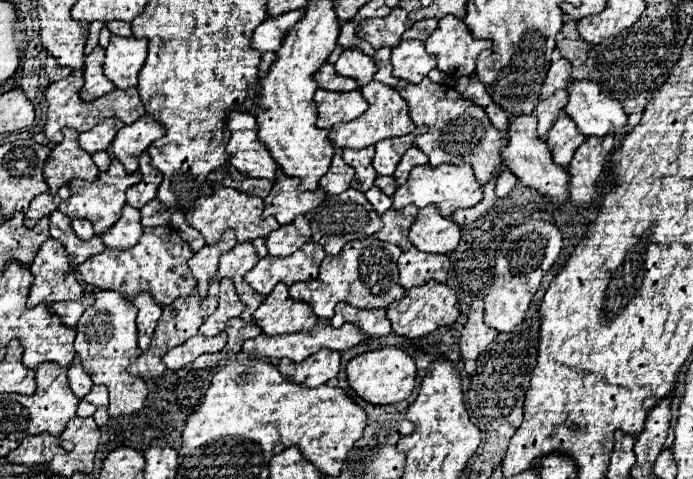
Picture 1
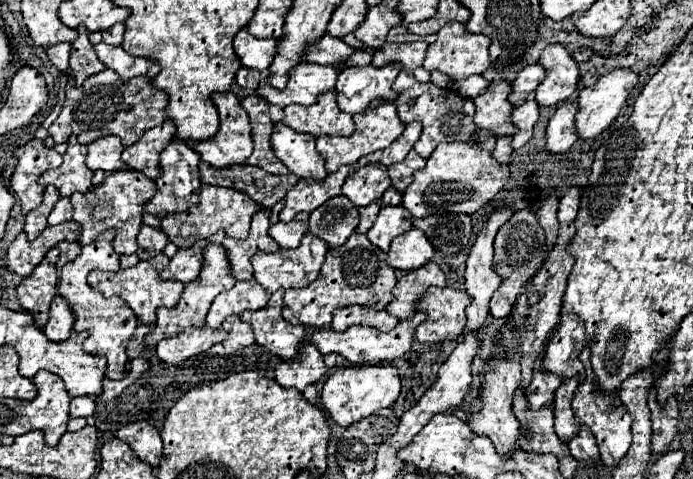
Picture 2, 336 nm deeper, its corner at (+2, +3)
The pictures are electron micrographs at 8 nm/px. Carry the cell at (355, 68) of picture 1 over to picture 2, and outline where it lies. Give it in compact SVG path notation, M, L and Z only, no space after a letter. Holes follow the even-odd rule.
M393 62L383 68L363 66L363 68L345 68L337 78L337 104L347 114L367 112L375 100L397 100L393 82L401 72L401 64Z

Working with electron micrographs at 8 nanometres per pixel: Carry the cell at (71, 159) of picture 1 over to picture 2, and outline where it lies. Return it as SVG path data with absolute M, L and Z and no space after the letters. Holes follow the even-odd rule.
M71 136L67 142L67 152L63 154L65 160L59 168L47 170L41 178L41 186L53 184L61 196L71 196L73 192L87 192L91 188L93 172L85 166L87 146L77 142L77 136Z

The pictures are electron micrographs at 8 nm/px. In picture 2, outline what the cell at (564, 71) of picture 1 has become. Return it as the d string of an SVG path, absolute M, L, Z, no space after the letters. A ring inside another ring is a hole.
M541 64L525 66L525 68L517 74L517 78L515 78L513 86L511 86L511 96L509 96L511 104L513 104L513 106L521 106L521 104L525 102L527 94L533 92L533 90L539 86L539 82L543 80L543 76L545 76L545 72L543 72L543 66L541 66Z

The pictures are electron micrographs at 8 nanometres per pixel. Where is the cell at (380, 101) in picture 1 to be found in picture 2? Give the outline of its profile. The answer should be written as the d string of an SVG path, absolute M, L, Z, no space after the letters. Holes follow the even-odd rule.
M393 102L377 104L377 106L369 108L363 114L355 114L353 120L355 120L355 132L353 132L353 136L349 136L349 138L319 136L317 138L317 148L319 148L319 154L325 160L325 170L327 172L337 172L337 168L343 166L343 164L355 164L361 156L367 156L367 154L371 154L375 150L381 150L381 148L387 148L403 132L403 128L405 128L403 122L397 116L397 108L395 108Z

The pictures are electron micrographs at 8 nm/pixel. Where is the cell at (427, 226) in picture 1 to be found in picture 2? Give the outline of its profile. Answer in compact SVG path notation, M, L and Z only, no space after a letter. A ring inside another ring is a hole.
M411 228L409 232L397 236L391 242L391 248L387 252L387 262L391 268L399 270L415 270L431 260L435 254L435 248L431 242L419 232L417 228Z

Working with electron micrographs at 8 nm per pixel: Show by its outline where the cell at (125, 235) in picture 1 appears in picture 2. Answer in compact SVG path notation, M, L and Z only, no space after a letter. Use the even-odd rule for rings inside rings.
M141 226L141 232L137 236L137 242L139 242L139 250L137 250L137 256L141 260L147 260L147 258L155 258L157 254L163 252L163 248L169 244L169 240L165 240L165 234L157 228L151 228L151 226Z

